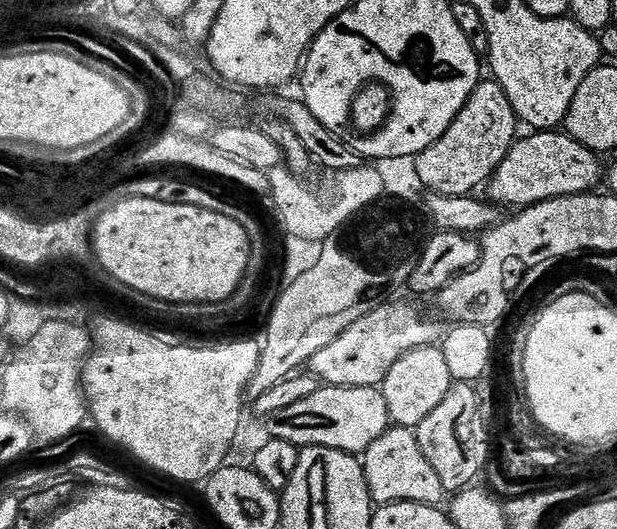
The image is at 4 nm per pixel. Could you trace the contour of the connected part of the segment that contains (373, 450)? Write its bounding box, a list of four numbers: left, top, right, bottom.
[361,425,448,507]

